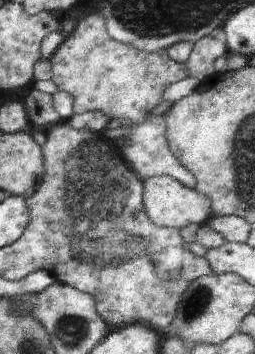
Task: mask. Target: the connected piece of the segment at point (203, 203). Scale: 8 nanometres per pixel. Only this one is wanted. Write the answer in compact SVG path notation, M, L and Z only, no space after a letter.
M155 175L145 179L145 210L148 217L158 227L183 229L187 225L205 225L212 215L212 203L205 194L199 194L196 188L176 182L169 175Z

